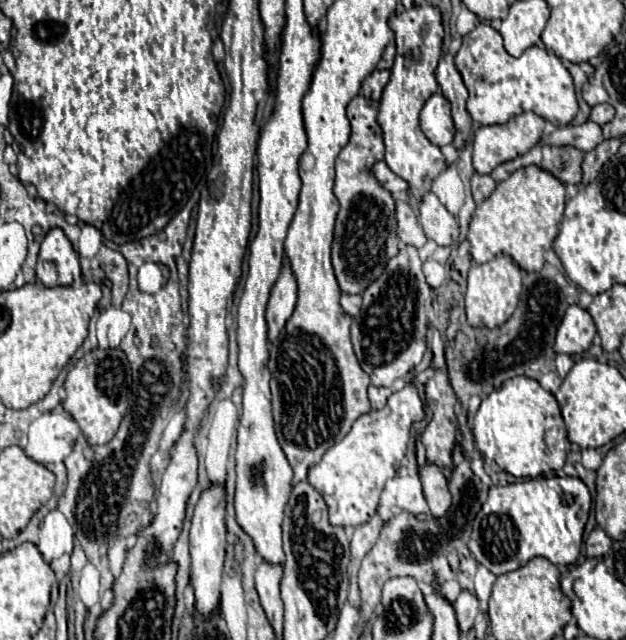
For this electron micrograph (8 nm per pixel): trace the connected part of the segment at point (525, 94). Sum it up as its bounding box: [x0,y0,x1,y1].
[456,24,578,126]

